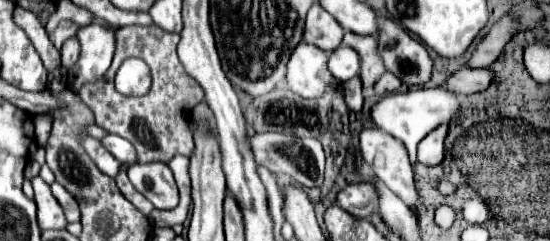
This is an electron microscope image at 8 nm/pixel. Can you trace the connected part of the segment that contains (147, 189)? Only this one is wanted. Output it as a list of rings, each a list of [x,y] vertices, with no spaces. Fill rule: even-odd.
[[[134,163],[128,167],[128,177],[156,209],[174,209],[178,205],[178,187],[166,163]]]

